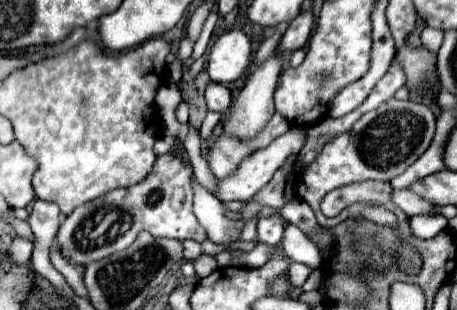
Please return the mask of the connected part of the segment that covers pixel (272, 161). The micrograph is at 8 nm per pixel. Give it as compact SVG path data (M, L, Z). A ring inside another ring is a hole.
M285 132L271 142L271 148L255 152L255 158L245 158L241 166L225 180L219 180L215 196L221 202L249 200L259 192L275 174L275 170L287 160L291 152L299 152L305 144L305 132Z

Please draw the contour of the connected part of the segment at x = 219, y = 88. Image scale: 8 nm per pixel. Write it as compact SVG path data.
M209 82L205 86L205 102L209 110L227 112L227 108L231 106L231 92L219 82Z

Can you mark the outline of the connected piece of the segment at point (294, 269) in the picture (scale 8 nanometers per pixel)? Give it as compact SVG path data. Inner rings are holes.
M297 262L289 264L289 278L293 286L303 286L309 274L311 274L311 268L307 268L305 264L297 264Z

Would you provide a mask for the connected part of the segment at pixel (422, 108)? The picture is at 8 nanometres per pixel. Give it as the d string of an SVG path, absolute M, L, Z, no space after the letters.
M387 100L383 102L377 110L367 112L361 116L355 126L329 142L323 150L323 154L303 170L297 194L303 198L315 212L318 224L326 228L331 228L347 218L353 220L367 220L377 226L387 226L387 228L397 228L397 218L393 212L385 210L383 206L371 206L371 204L355 204L343 210L335 218L323 216L319 204L323 196L343 184L351 182L361 182L361 180L383 180L389 182L393 176L399 176L399 172L405 172L409 164L413 164L431 144L435 134L435 116L429 106L417 100Z

